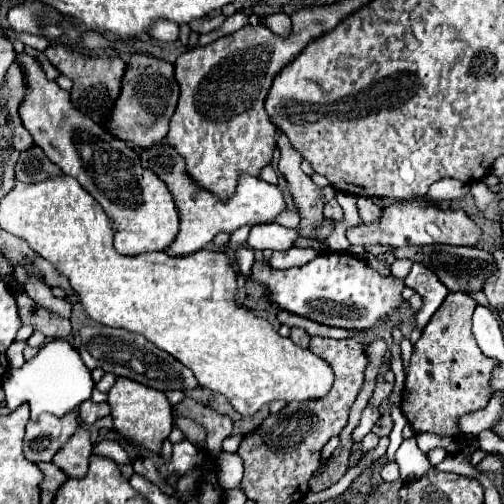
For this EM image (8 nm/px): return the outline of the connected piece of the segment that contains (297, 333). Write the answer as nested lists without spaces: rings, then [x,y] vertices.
[[[291,327],[291,341],[295,343],[295,345],[299,345],[301,349],[307,349],[309,347],[309,333],[307,331],[303,331],[303,329],[297,329],[297,327]]]

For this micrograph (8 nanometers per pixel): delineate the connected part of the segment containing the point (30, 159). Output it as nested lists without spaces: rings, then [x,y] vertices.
[[[33,145],[31,149],[19,155],[15,173],[17,173],[17,181],[23,183],[39,183],[63,175],[63,171],[55,163],[51,163],[37,145]]]

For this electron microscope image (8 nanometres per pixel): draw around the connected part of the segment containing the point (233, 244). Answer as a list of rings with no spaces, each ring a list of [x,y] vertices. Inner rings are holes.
[[[245,226],[235,231],[235,233],[232,233],[230,235],[227,251],[229,251],[229,248],[235,250],[239,245],[243,245],[247,240],[250,229],[251,227]]]

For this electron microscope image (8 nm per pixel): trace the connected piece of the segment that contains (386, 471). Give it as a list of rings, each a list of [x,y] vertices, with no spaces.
[[[385,463],[385,467],[381,467],[381,477],[385,479],[385,481],[389,481],[389,483],[393,483],[393,481],[399,481],[399,467],[397,467],[397,463]]]

